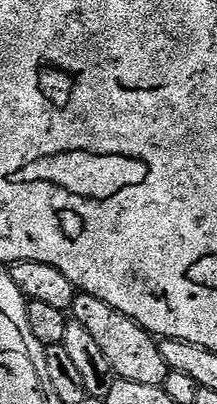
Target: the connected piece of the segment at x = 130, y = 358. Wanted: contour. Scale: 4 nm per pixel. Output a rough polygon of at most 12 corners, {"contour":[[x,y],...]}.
{"contour":[[75,293],[84,324],[123,382],[162,386],[159,339],[96,296]]}

